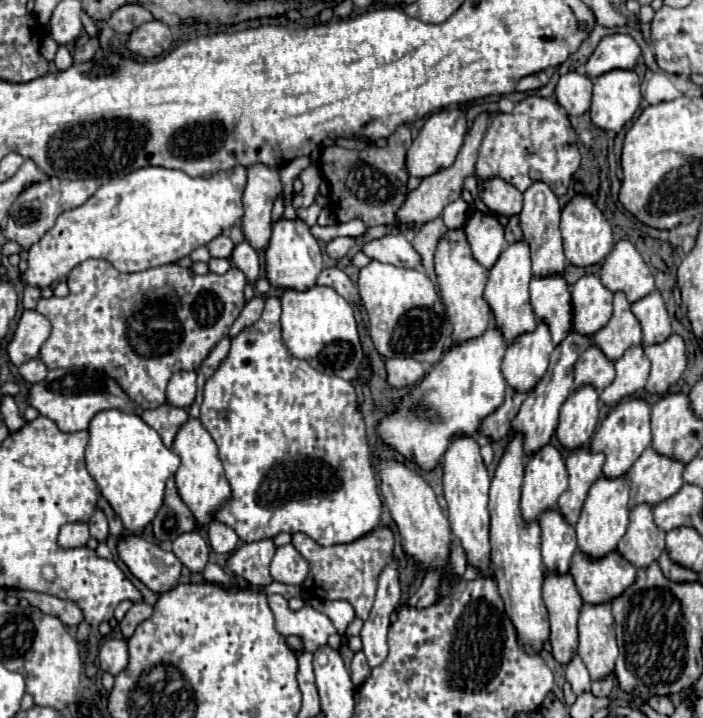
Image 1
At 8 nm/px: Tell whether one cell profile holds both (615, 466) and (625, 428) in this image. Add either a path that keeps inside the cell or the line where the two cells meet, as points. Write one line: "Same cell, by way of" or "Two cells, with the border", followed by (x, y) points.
Same cell, by way of (618, 466)

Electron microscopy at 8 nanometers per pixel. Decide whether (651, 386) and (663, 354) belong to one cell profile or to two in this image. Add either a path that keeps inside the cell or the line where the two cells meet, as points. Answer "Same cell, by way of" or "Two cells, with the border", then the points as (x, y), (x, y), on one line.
Same cell, by way of (665, 372)

